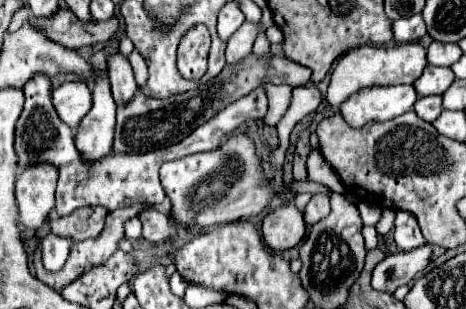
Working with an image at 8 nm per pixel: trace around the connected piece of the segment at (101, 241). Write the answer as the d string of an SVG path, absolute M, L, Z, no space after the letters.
M139 203L139 205L123 207L123 209L117 209L117 211L109 211L109 215L107 215L107 221L105 221L105 227L103 227L101 235L99 235L99 237L95 237L95 239L87 239L87 241L75 243L75 247L71 247L71 255L69 255L67 263L65 263L65 265L63 265L63 269L59 269L59 271L45 271L45 269L43 269L43 265L41 265L41 259L39 259L39 251L35 251L35 269L37 269L37 277L39 277L45 285L49 285L49 287L53 287L53 289L61 289L61 287L65 287L67 283L71 283L73 279L77 279L77 277L79 277L87 267L93 267L93 265L101 265L101 263L105 263L105 261L107 261L107 259L117 251L119 241L121 241L121 239L125 239L125 229L123 229L125 221L127 221L127 219L131 219L131 217L141 215L141 213L143 213L143 211L147 211L147 209L153 209L153 205Z

